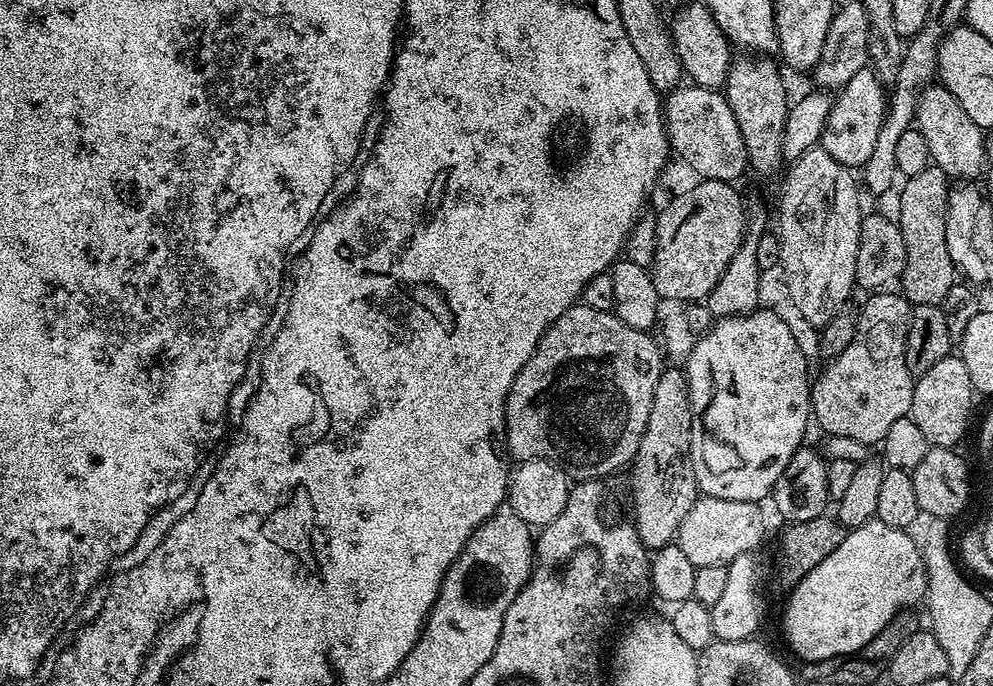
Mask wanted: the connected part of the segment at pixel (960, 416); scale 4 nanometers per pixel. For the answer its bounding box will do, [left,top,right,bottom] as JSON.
[910,354,974,448]

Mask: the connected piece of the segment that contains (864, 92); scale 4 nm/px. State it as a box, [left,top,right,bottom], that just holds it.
[819,66,885,170]

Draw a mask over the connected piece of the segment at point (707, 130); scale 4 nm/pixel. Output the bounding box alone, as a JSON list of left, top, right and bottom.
[662,84,748,182]

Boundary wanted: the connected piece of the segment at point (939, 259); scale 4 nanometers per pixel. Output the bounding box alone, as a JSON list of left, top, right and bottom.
[898,163,958,305]

